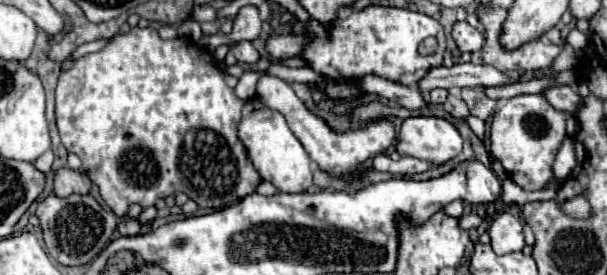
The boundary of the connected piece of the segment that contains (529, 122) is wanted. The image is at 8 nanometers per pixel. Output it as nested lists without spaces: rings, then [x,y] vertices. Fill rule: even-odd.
[[[518,95],[512,97],[508,101],[504,101],[500,105],[500,109],[494,113],[492,125],[490,125],[490,153],[494,159],[498,159],[502,163],[502,167],[510,173],[512,181],[518,183],[522,189],[526,191],[534,191],[534,189],[542,189],[548,179],[552,177],[552,163],[554,157],[562,145],[562,141],[568,137],[566,133],[566,121],[568,121],[568,113],[554,109],[544,95]]]

